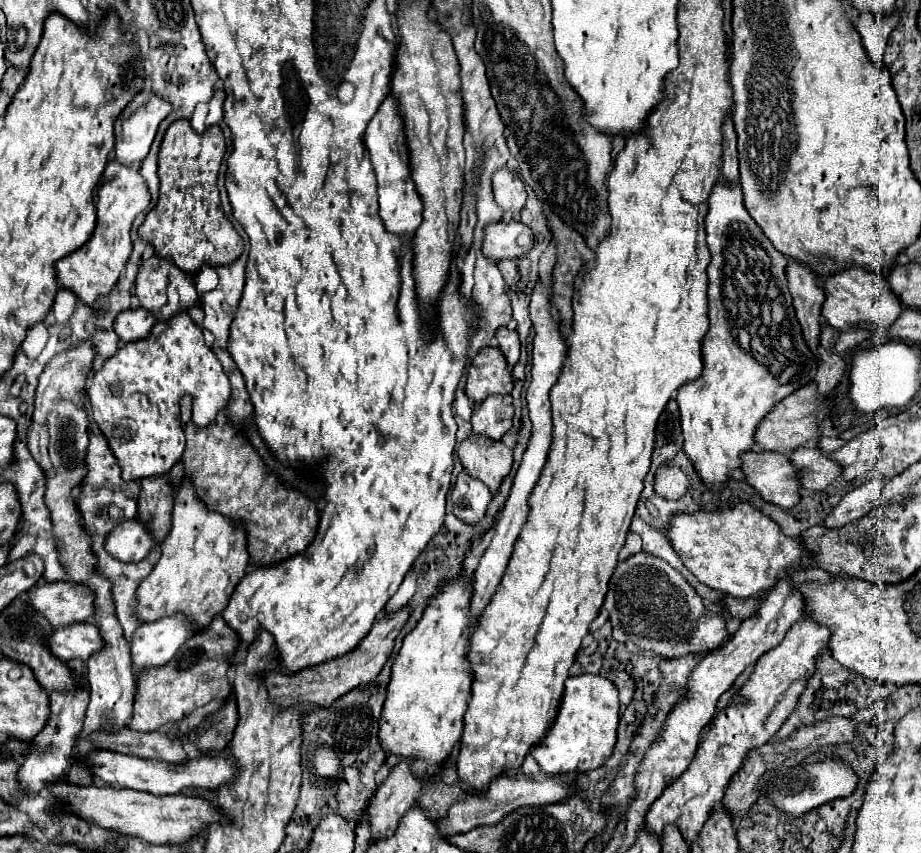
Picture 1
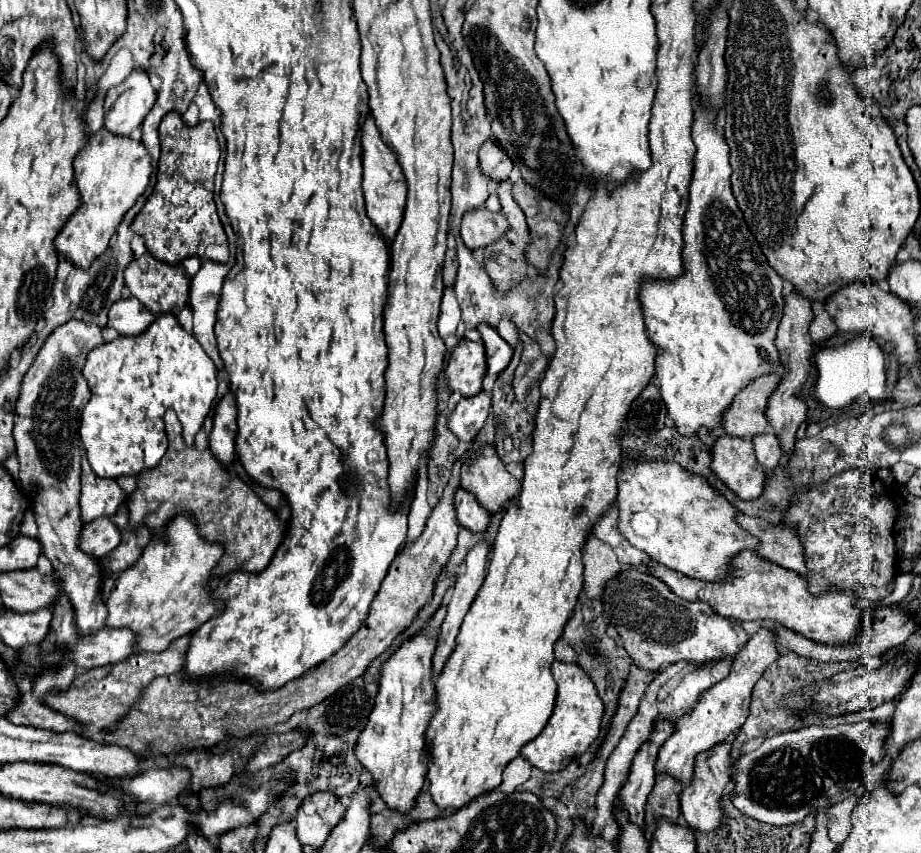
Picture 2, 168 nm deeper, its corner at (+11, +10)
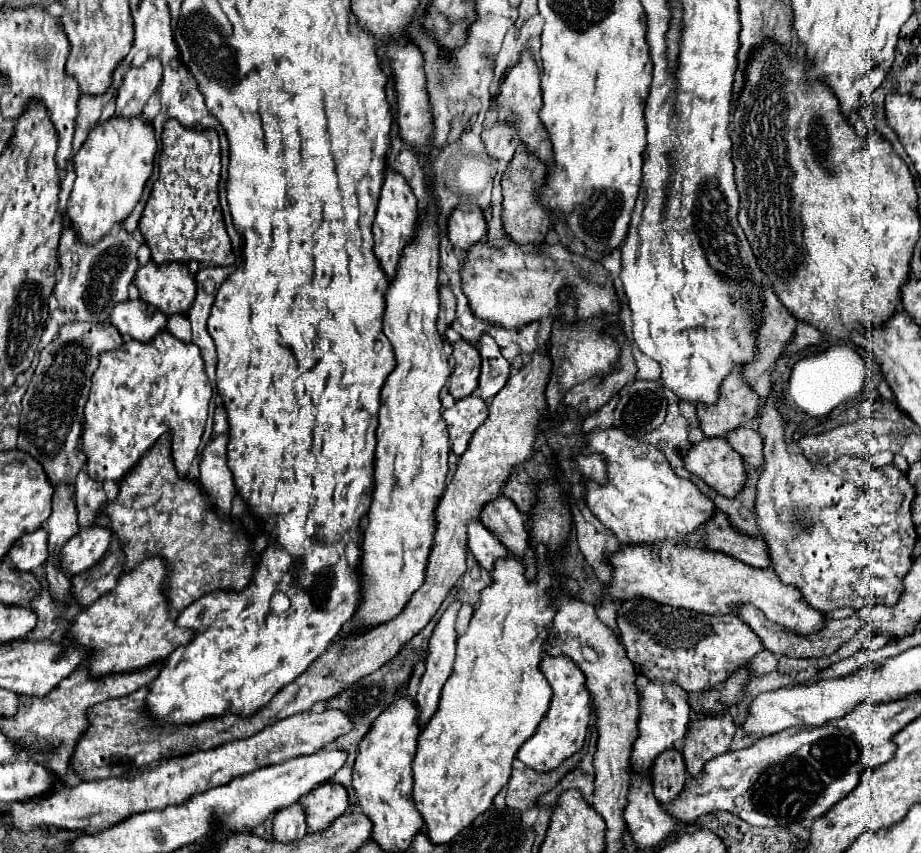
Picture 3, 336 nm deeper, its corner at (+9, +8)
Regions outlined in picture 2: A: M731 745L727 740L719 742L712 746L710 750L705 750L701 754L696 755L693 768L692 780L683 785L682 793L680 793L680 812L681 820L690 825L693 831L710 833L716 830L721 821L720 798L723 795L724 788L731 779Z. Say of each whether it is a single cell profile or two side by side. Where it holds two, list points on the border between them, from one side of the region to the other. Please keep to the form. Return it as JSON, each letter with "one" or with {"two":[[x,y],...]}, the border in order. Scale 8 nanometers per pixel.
{"A":"one"}

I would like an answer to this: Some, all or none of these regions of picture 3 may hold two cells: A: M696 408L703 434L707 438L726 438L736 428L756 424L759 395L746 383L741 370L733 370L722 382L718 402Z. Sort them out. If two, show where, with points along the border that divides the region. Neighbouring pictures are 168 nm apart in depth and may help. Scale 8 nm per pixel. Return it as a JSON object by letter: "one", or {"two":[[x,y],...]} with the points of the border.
{"A":"one"}

